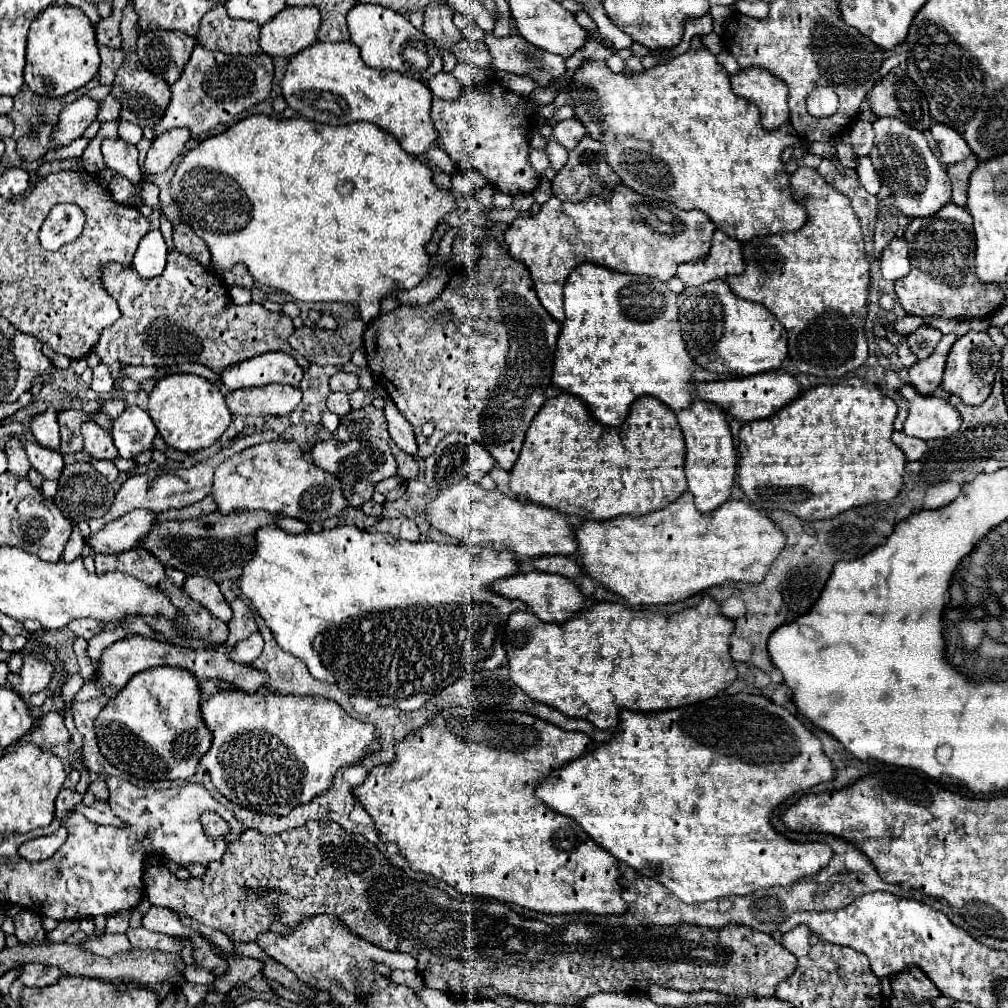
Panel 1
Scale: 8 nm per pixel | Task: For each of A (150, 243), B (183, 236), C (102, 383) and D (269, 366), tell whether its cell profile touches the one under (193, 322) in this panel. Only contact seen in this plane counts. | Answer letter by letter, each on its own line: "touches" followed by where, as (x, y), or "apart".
A: touches (153, 276)
B: touches (192, 255)
C: touches (110, 373)
D: touches (267, 352)

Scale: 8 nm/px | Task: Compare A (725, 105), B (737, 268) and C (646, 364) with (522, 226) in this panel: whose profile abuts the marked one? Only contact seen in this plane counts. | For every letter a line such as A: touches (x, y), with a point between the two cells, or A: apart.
A: touches (671, 203)
B: touches (699, 258)
C: touches (606, 268)

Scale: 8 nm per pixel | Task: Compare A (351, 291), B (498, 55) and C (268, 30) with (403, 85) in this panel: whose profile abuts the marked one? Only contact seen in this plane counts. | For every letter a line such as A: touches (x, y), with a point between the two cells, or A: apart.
A: touches (368, 122)
B: apart
C: touches (304, 49)

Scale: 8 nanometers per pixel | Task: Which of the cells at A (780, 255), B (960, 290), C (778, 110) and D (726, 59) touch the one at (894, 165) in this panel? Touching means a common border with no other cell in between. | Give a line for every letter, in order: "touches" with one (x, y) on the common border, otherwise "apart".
A: apart
B: touches (934, 213)
C: apart
D: apart

